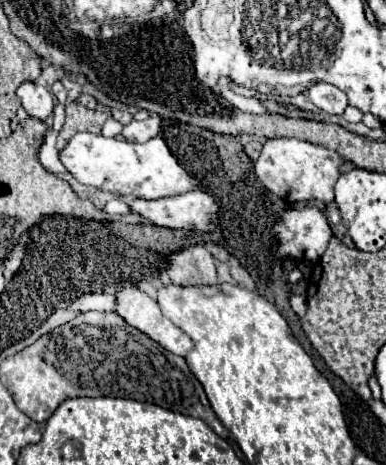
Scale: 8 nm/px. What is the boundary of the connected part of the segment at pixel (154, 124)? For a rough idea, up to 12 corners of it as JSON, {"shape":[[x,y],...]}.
{"shape":[[149,115],[131,121],[123,137],[131,143],[145,143],[161,133],[161,119]]}

